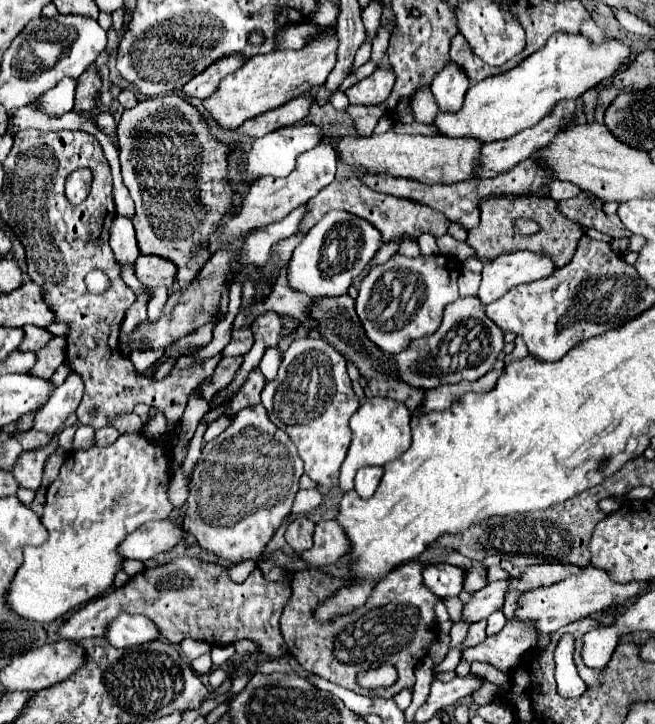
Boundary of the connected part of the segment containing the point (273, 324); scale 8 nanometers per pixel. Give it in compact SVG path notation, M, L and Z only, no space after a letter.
M266 312L266 314L262 314L260 318L256 318L254 324L252 324L252 334L254 334L254 346L252 346L252 350L246 354L242 368L238 370L234 382L232 382L228 388L224 388L224 390L214 398L212 404L218 404L224 396L234 396L234 394L240 390L240 386L246 382L248 374L260 364L260 360L262 360L262 356L264 356L264 352L266 352L268 346L270 346L270 348L272 348L272 346L280 346L282 350L286 350L286 348L290 346L290 338L282 338L282 336L280 336L280 316L278 316L276 312Z

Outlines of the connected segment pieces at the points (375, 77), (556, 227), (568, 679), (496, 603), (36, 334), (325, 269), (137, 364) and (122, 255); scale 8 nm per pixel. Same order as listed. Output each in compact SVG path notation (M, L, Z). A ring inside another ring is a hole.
M376 68L368 78L360 80L358 84L350 86L344 94L348 96L350 104L382 104L394 86L394 72Z
M490 196L480 206L482 220L476 228L468 232L466 242L476 250L476 256L482 260L490 260L490 256L500 256L502 250L534 250L548 254L558 268L566 266L574 252L576 244L584 236L584 230L580 224L568 220L560 210L558 202L552 198L540 198L540 196ZM516 218L532 218L540 224L540 232L534 236L520 236L514 232L514 220Z
M570 634L562 636L558 648L556 648L556 682L558 682L558 694L564 698L581 696L587 686L580 680L576 666L572 662L574 652L574 638Z
M498 580L498 582L490 582L488 588L478 590L470 598L470 602L464 606L460 620L466 624L474 624L478 620L486 620L492 612L502 610L504 592L506 592L508 584L510 584L510 580Z
M28 324L28 326L22 326L22 330L24 330L24 340L20 342L22 352L38 352L52 338L50 332L46 332L44 328L38 328L38 326Z
M332 210L332 212L326 212L322 216L322 220L302 238L302 242L294 248L294 254L290 258L290 264L288 264L288 286L292 290L298 290L298 292L304 292L308 294L312 300L316 298L324 298L324 296L340 296L340 294L346 294L352 280L364 270L364 266L372 260L372 256L378 252L378 248L382 246L382 236L380 232L366 220L360 218L360 240L362 240L362 248L360 248L360 256L338 256L334 260L336 266L332 266L332 260L328 260L326 256L326 250L328 250L328 244L330 244L330 230L342 222L350 222L350 216L348 212L342 212L342 210Z
M133 350L130 356L130 362L134 364L134 368L138 372L146 372L156 360L160 360L164 356L164 350L148 350L143 352L140 350Z
M116 216L110 228L110 248L114 250L114 256L120 264L134 266L134 260L140 256L134 236L134 226L130 218Z

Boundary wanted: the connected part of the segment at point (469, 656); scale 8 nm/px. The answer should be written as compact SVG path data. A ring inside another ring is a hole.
M508 620L496 636L490 636L482 644L464 650L462 658L468 662L488 662L510 676L536 646L536 636L538 632L532 632L528 624Z

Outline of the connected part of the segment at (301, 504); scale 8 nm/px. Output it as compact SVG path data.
M312 488L312 490L300 490L296 494L296 500L294 500L294 506L290 510L290 516L298 516L298 514L308 514L310 510L314 510L316 506L320 506L322 502L322 494Z

